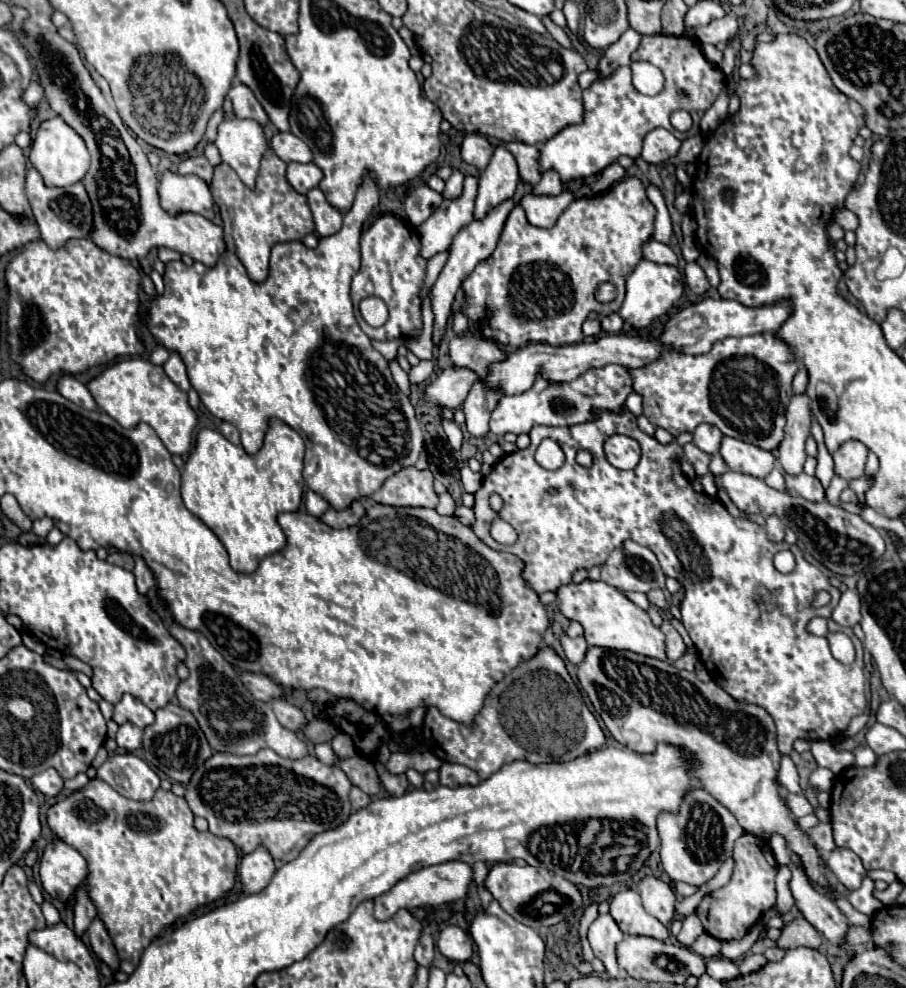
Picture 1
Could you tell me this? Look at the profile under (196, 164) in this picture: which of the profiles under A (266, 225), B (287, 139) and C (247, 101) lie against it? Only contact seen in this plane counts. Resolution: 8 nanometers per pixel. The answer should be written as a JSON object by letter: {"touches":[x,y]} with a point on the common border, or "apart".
{"A":{"touches":[212,174]},"B":"apart","C":"apart"}

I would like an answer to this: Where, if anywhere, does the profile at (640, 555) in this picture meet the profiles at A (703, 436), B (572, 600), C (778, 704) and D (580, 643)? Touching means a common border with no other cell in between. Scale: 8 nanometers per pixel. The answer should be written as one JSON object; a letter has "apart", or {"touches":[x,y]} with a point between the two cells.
{"A":"apart","B":{"touches":[612,585]},"C":{"touches":[639,544]},"D":"apart"}

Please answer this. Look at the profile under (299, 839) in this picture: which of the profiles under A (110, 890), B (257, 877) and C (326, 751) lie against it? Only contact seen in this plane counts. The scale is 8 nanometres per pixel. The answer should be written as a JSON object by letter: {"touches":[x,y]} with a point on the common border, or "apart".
{"A":{"touches":[227,840]},"B":{"touches":[265,850]},"C":{"touches":[321,760]}}

